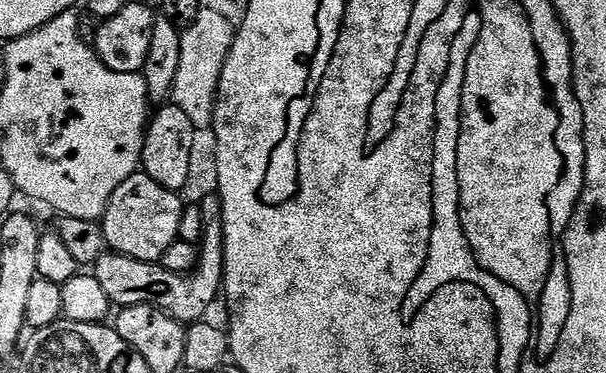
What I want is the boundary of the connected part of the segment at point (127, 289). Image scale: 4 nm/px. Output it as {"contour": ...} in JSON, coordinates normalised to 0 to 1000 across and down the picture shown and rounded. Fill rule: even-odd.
{"contour":[[[356,523],[338,525],[328,539],[335,574],[338,625],[328,657],[325,708],[317,729],[297,740],[282,724],[267,718],[264,705],[244,708],[223,692],[200,686],[195,676],[180,670],[152,710],[152,737],[160,743],[163,767],[177,786],[182,818],[201,828],[239,815],[285,847],[299,871],[310,874],[337,861],[338,847],[368,783],[371,748],[371,619],[368,617],[368,552]]]}

